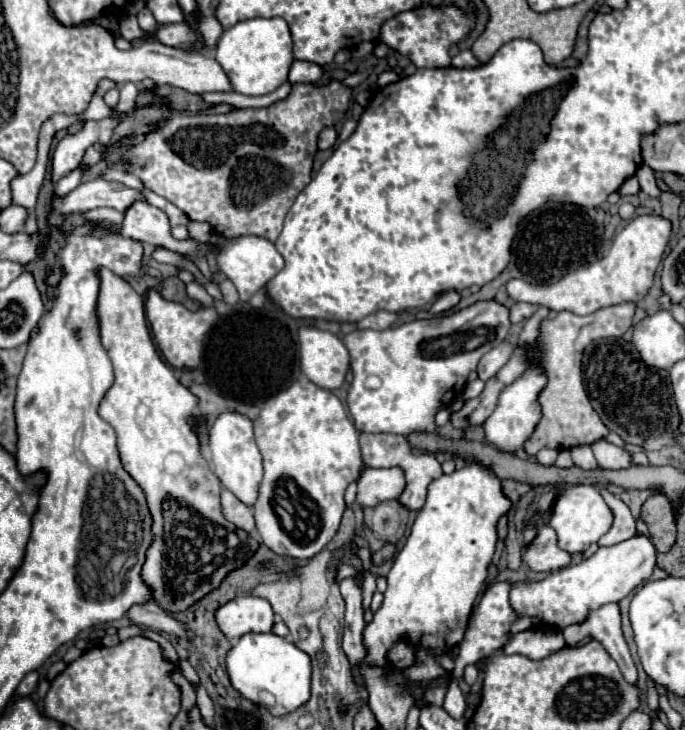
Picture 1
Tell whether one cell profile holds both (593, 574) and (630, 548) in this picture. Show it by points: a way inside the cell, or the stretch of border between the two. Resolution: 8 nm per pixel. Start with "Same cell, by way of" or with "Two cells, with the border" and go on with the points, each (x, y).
Same cell, by way of (612, 559)

